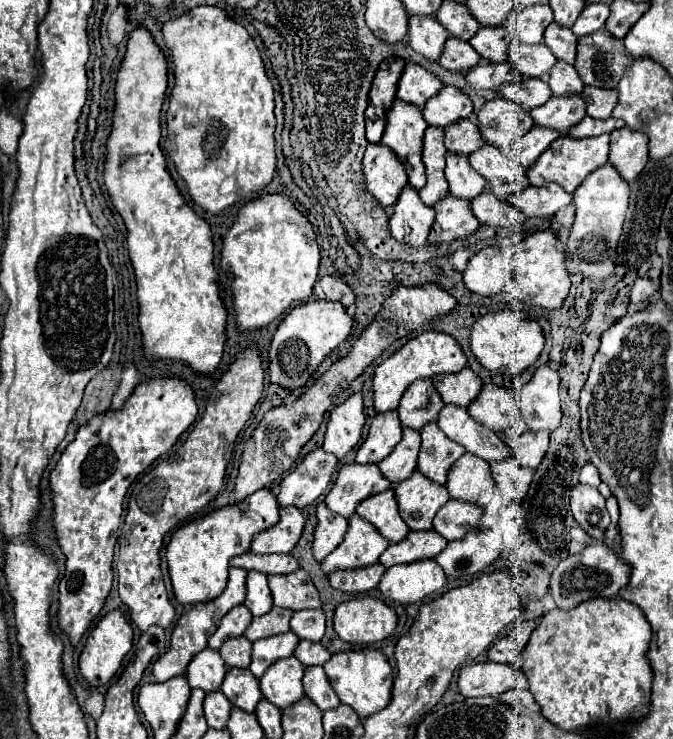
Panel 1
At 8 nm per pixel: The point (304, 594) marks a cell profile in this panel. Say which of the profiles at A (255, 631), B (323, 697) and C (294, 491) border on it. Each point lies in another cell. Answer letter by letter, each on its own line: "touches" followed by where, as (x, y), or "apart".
A: touches (283, 607)
B: apart
C: apart

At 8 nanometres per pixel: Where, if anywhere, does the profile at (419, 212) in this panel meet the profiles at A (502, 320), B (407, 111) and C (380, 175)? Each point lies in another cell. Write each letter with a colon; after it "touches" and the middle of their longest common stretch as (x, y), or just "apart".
A: apart
B: touches (412, 187)
C: touches (398, 195)

